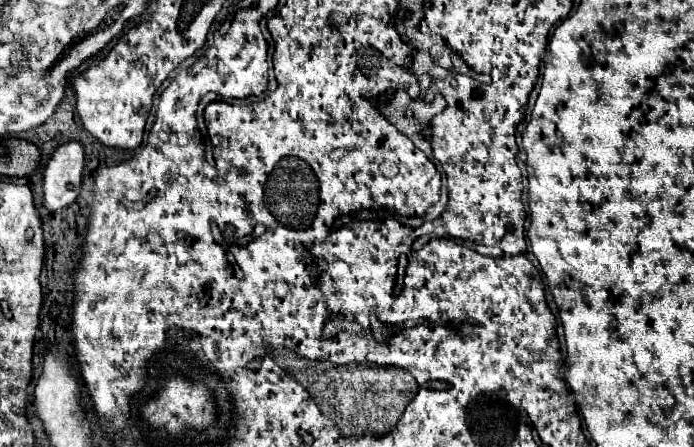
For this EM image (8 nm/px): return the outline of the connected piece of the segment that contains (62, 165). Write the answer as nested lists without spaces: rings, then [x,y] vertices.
[[[65,143],[53,151],[43,171],[43,207],[49,211],[71,205],[81,189],[85,151],[81,143]]]

